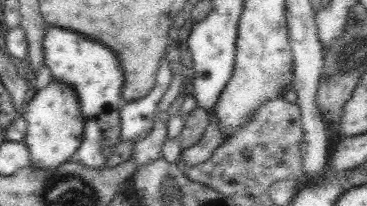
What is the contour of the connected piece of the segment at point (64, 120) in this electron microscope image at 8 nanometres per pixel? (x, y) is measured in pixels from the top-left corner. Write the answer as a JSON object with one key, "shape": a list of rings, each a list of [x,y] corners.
{"shape":[[[51,81],[37,90],[31,101],[25,105],[27,119],[24,142],[29,149],[30,163],[39,169],[57,169],[77,153],[84,134],[84,120],[80,102],[73,87],[61,81]]]}

